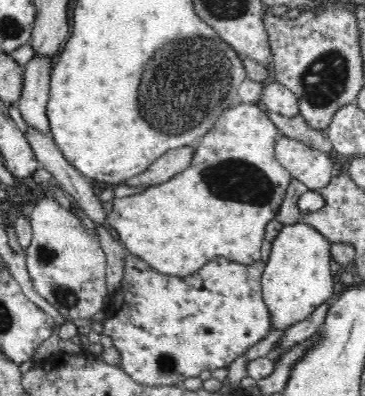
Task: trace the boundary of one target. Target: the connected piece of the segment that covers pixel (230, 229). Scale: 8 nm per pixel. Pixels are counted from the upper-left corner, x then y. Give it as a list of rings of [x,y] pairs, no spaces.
[[[239,103],[237,105],[229,105],[223,112],[216,117],[207,132],[201,136],[197,144],[193,146],[193,156],[190,163],[175,176],[167,181],[160,182],[155,185],[147,185],[147,188],[128,196],[117,196],[112,198],[112,211],[106,214],[105,221],[109,222],[109,226],[114,228],[119,234],[119,242],[124,246],[128,253],[134,253],[135,256],[141,257],[150,265],[151,268],[157,269],[161,273],[169,273],[171,276],[184,276],[196,271],[209,257],[225,256],[227,260],[250,263],[256,259],[261,260],[261,244],[265,240],[265,226],[275,218],[275,214],[279,212],[279,206],[285,198],[287,186],[291,182],[291,173],[282,167],[282,164],[275,158],[275,144],[279,138],[280,132],[273,124],[273,121],[267,117],[265,111],[259,109],[255,103]]]

